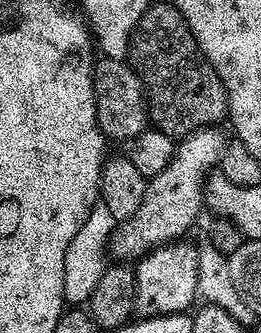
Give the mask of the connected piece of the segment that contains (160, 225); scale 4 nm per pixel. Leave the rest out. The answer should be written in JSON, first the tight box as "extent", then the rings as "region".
{"extent":[111,127,227,262],"region":[[[216,127],[203,128],[184,137],[174,147],[171,162],[159,174],[148,177],[145,186],[145,197],[135,210],[135,214],[116,225],[111,237],[111,252],[114,257],[125,262],[133,262],[146,256],[155,248],[180,241],[181,236],[203,212],[207,177],[220,165],[221,155],[227,143],[226,137],[217,133]]]}

